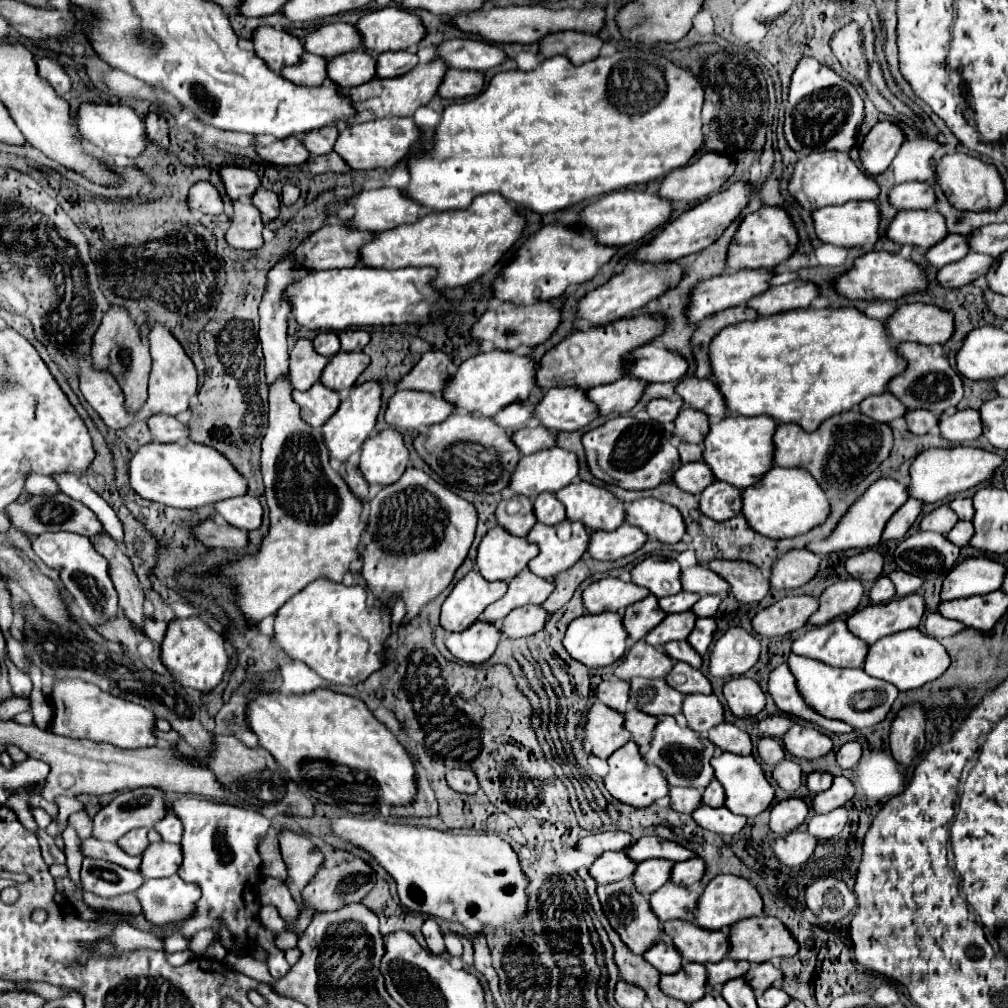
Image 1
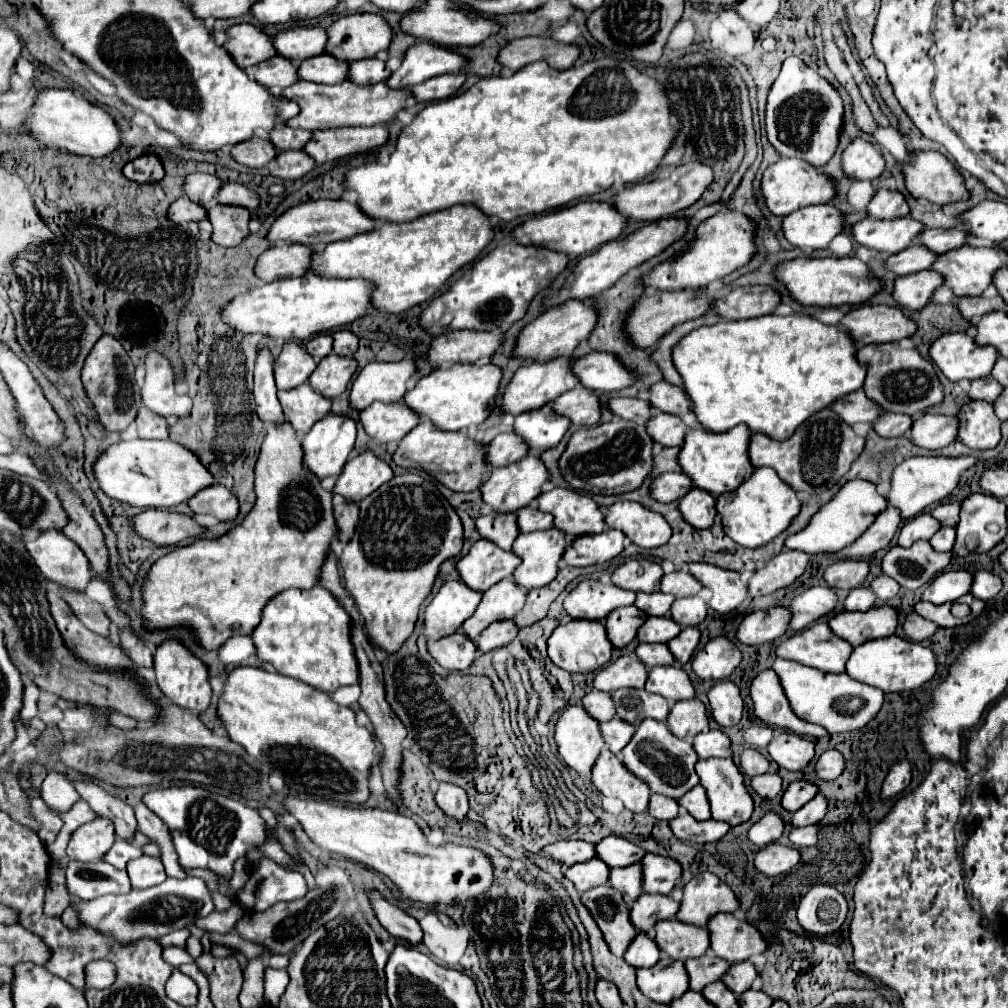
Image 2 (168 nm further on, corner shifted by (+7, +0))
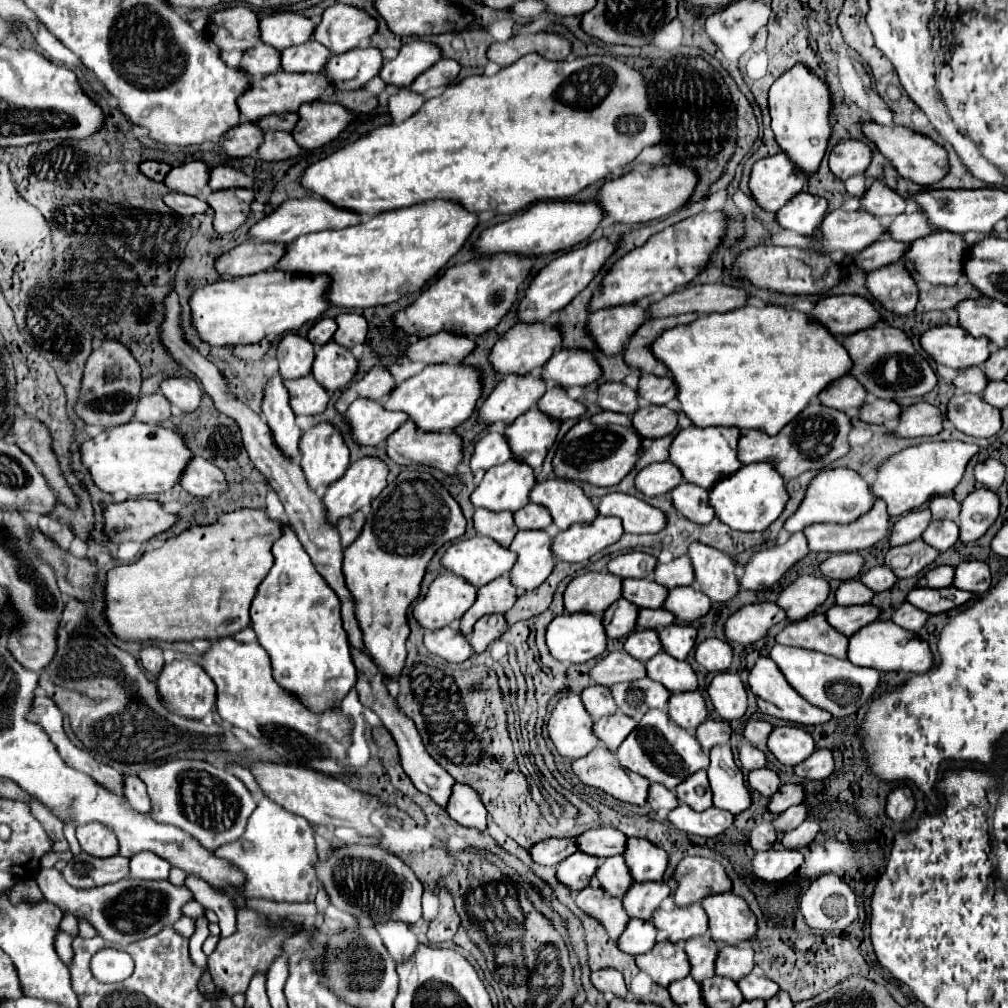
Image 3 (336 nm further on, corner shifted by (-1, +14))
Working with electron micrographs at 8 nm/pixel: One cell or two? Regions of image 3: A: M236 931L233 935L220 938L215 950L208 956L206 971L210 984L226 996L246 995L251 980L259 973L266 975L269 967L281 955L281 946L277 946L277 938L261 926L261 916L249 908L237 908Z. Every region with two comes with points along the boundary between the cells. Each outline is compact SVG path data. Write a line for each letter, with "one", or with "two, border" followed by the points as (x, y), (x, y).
A: one

